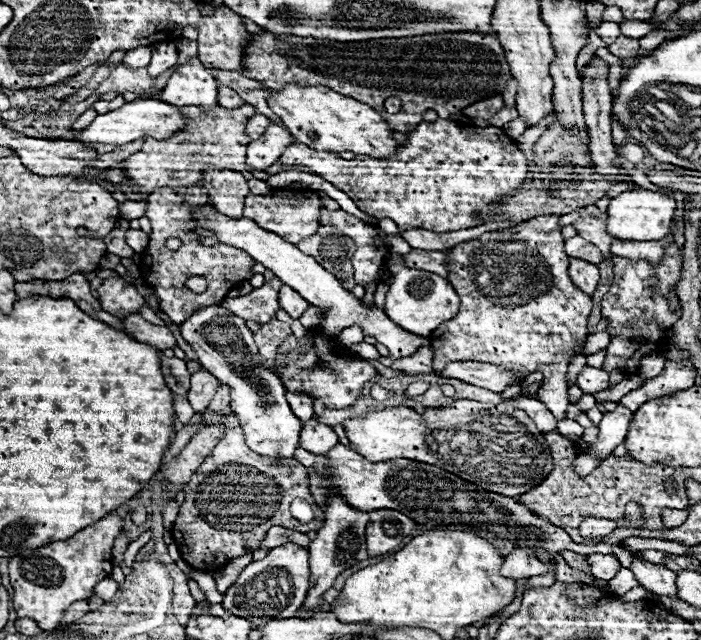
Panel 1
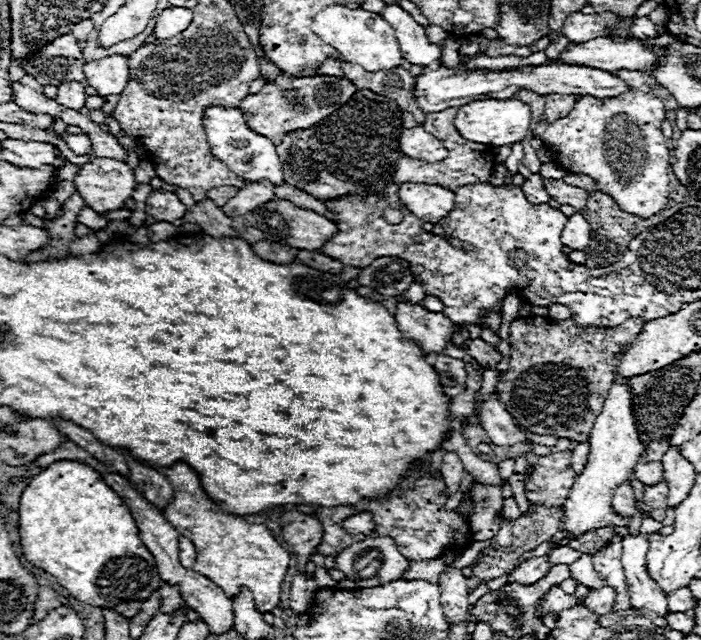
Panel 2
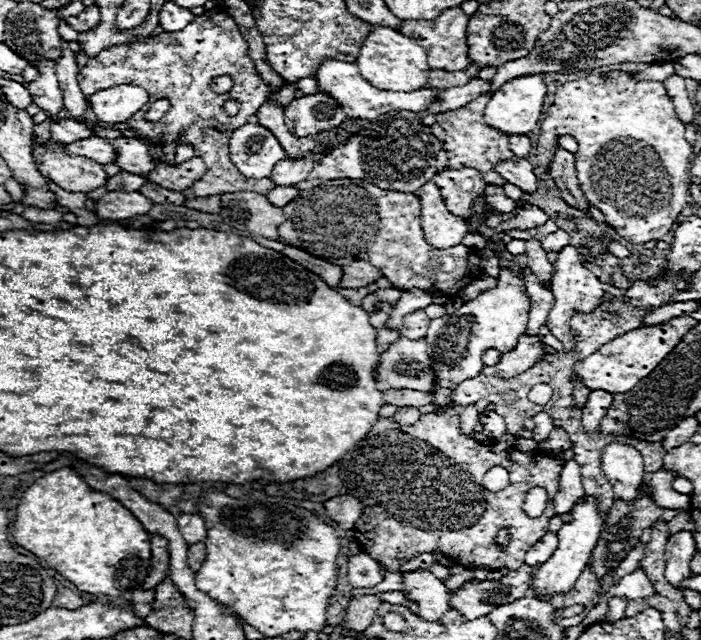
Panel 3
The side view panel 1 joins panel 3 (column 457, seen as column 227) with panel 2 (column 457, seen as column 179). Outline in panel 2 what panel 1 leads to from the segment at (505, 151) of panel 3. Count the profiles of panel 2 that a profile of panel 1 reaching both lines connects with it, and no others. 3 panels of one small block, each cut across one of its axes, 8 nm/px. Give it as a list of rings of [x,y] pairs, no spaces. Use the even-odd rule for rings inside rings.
[[[456,108],[442,110],[442,114],[426,114],[426,122],[422,124],[424,130],[434,134],[440,142],[444,142],[444,146],[448,150],[448,156],[446,156],[446,160],[434,162],[434,164],[400,156],[400,160],[396,164],[396,172],[394,172],[394,180],[398,184],[420,182],[420,184],[438,184],[438,186],[446,186],[450,190],[456,190],[458,186],[488,182],[488,178],[492,174],[492,168],[494,168],[494,156],[492,156],[490,146],[478,146],[476,142],[468,142],[468,140],[460,138],[458,130],[454,128],[454,116],[456,116]]]

